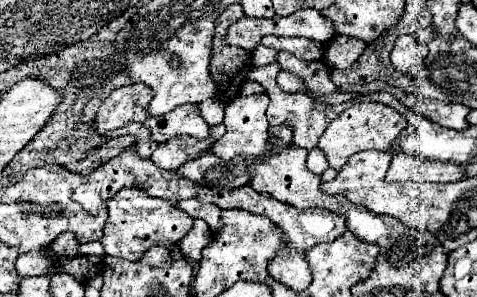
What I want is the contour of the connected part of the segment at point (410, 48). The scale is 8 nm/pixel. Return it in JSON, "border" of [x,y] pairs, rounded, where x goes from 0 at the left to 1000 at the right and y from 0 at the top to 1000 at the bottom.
{"border":[[[836,121],[820,168],[820,215],[849,249],[866,215],[895,195],[895,182],[899,182],[899,162],[883,148],[870,121]]]}

